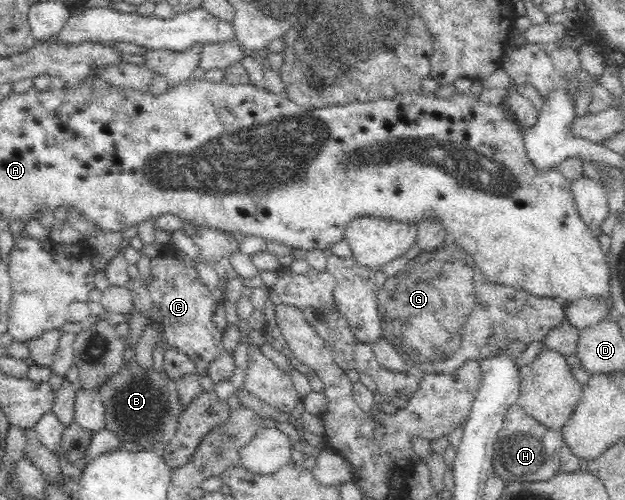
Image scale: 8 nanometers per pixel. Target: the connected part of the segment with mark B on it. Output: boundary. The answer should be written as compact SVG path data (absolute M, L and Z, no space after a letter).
M137 361L121 368L99 386L99 397L105 406L105 429L119 436L124 442L139 446L137 450L162 452L175 437L183 407L179 401L176 382L164 369L143 368Z

